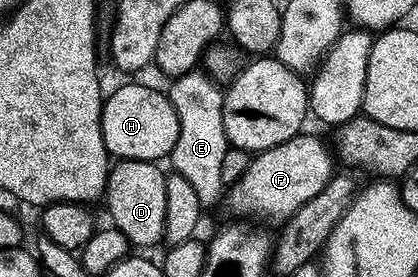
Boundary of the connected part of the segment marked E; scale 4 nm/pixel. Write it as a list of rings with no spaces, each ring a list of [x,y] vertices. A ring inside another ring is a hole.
[[[194,70],[190,73],[186,73],[183,76],[175,78],[167,88],[166,94],[172,103],[174,109],[177,111],[178,122],[181,125],[181,129],[177,135],[176,147],[173,148],[172,153],[169,156],[169,162],[172,163],[171,168],[178,174],[184,175],[184,179],[188,180],[188,183],[192,185],[196,190],[197,198],[199,199],[203,210],[210,210],[210,207],[214,206],[218,201],[221,202],[224,186],[222,183],[223,177],[223,163],[224,155],[230,148],[229,141],[224,135],[223,125],[223,90],[209,74],[199,70]]]

